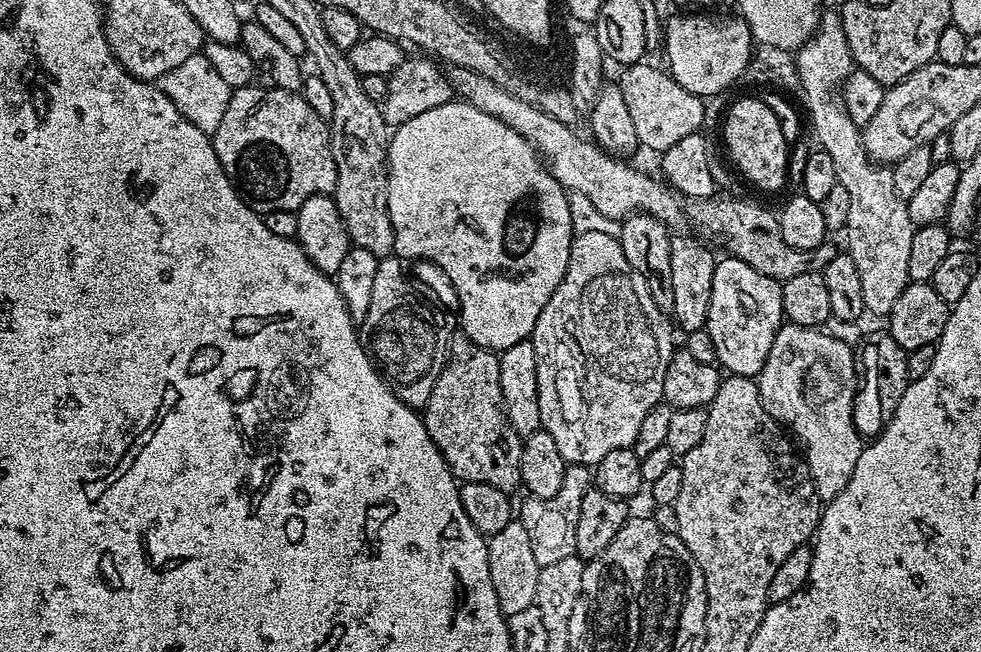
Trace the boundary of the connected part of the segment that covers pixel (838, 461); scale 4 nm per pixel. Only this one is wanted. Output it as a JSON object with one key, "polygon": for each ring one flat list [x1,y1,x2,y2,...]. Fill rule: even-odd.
{"polygon":[[785,322,774,338,774,346,770,346,758,383,762,406,798,444,800,439,799,447,820,500,837,497,850,482,865,445,854,426,858,356,853,345,839,341,828,331]]}

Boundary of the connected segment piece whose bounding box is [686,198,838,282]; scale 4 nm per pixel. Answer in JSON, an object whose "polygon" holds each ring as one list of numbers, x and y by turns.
{"polygon":[[693,200,687,205,686,216,696,223,695,231,705,237,713,236,728,247,727,251,737,256,746,266,754,266,758,274,766,274,781,282,807,272,823,272,824,268,838,254,831,242,819,244,814,250,794,250,794,246,782,239,780,221,775,211,763,208,752,200]]}

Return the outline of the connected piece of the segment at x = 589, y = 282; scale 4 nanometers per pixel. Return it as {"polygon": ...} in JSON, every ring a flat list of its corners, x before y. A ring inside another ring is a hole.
{"polygon":[[587,232,573,239,566,274,562,278,558,290,554,290,550,302,546,302,542,314,538,314,538,322,534,326,530,337,534,346,534,358,538,362,538,414,540,415,540,427,550,434,550,438,554,438,554,443,558,445,558,454,562,454,565,465,586,464,595,466,610,451,633,447,635,439,638,438,638,430,641,429,642,422,645,421,646,414,649,414,650,410,656,404,661,403,662,400,662,378,666,378,666,366,670,362,674,351,672,328,674,329,674,324,669,313,661,310,658,302,654,302,654,298,650,294,650,286,646,282,644,275,634,266,630,266,630,262,626,262,626,254,622,254,622,246,617,237,610,234]]}

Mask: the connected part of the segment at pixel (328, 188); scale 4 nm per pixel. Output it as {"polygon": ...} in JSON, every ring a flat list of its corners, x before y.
{"polygon":[[275,86,256,87,231,89,226,112,215,132,211,133,212,145,218,154,218,162,222,162,222,170,255,212,263,214,274,210,290,210,297,213,306,198,335,193,336,163,332,153,330,124,327,119,316,114,300,94]]}

